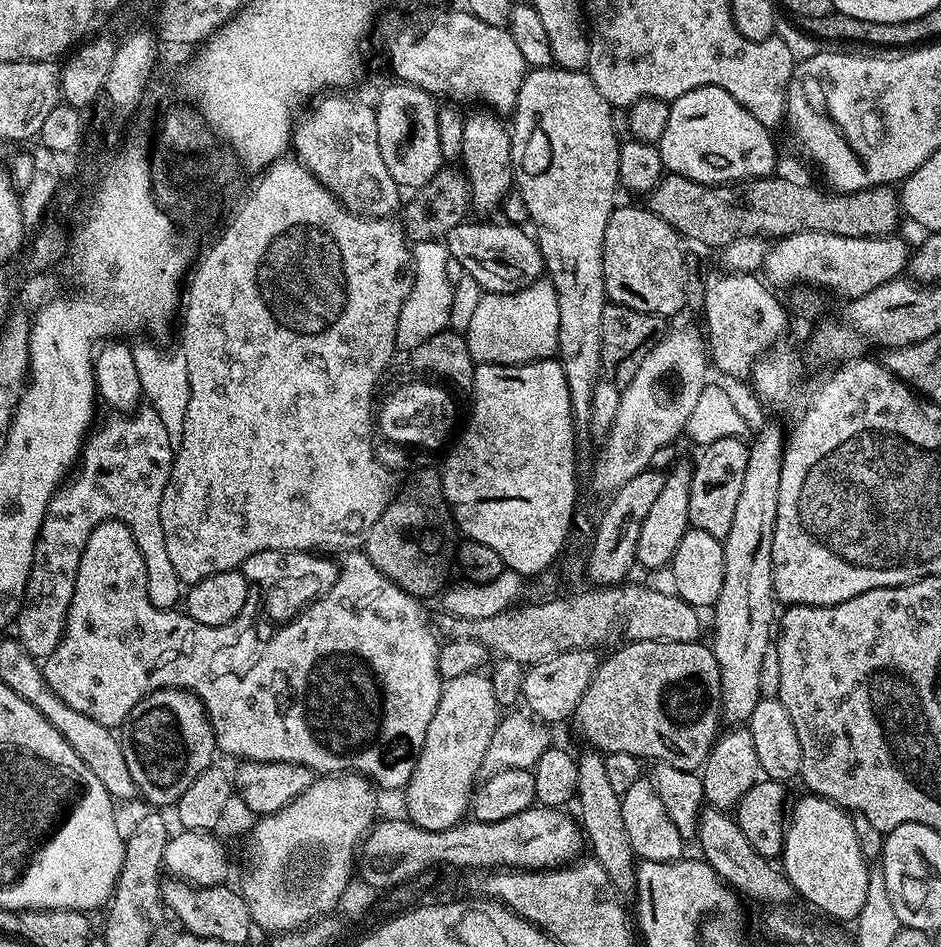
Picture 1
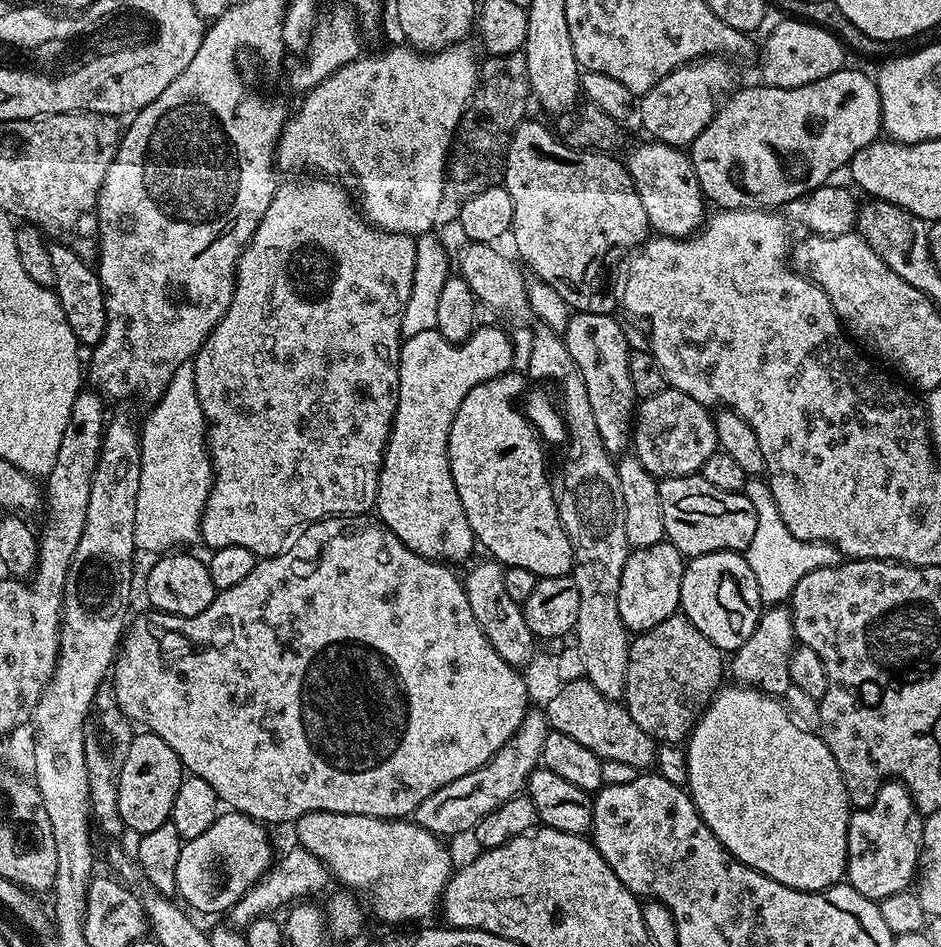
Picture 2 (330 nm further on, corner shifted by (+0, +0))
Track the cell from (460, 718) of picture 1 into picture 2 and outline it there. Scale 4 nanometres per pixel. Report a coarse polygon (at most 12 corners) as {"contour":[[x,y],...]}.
{"contour":[[491,558],[462,580],[490,646],[523,670],[538,651]]}

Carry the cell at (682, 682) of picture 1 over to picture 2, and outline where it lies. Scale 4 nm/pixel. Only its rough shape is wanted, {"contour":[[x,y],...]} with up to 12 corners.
{"contour":[[683,614],[628,645],[623,703],[687,741],[726,656]]}

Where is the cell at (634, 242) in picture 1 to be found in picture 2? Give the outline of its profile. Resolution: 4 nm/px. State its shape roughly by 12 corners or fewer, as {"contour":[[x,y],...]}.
{"contour":[[517,125],[510,241],[577,313],[650,236],[625,161]]}

